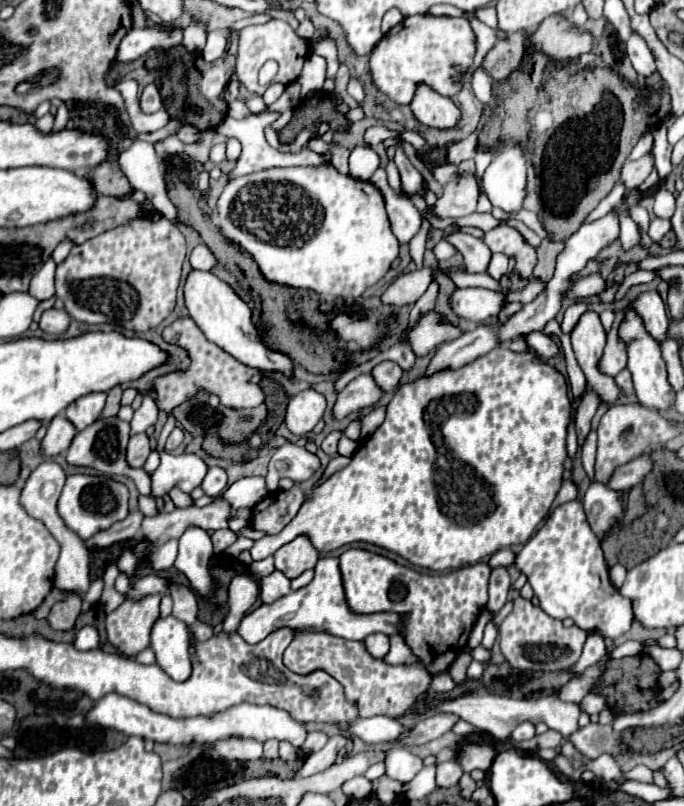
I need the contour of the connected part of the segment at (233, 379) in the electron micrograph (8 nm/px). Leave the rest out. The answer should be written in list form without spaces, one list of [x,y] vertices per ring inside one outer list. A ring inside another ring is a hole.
[[[179,317],[177,321],[173,321],[171,325],[167,325],[161,331],[161,337],[167,343],[173,343],[173,345],[185,349],[189,359],[191,359],[189,369],[171,371],[171,373],[155,379],[157,405],[165,413],[171,413],[183,401],[193,399],[195,393],[201,389],[209,395],[217,395],[219,403],[223,407],[231,407],[231,409],[251,409],[251,407],[256,407],[265,401],[263,389],[257,383],[251,383],[251,377],[257,375],[259,371],[243,365],[241,361],[237,361],[235,357],[231,357],[229,353],[219,349],[215,343],[205,339],[205,335],[201,333],[201,329],[195,325],[195,321],[191,317]]]

